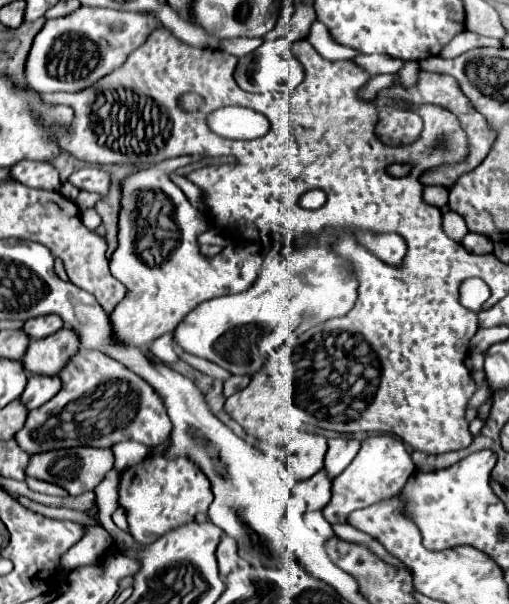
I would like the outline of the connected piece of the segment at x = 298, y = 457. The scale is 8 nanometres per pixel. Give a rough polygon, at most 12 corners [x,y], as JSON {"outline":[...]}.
{"outline":[[299,432],[287,466],[295,480],[323,468],[327,438]]}

